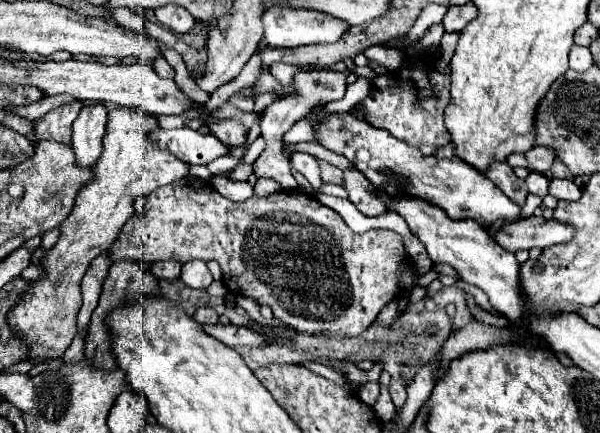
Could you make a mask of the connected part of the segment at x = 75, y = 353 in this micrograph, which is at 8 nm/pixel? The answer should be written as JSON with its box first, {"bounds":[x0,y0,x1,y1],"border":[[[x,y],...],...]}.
{"bounds":[64,335,84,363],"border":[[[76,335],[70,349],[64,353],[64,361],[66,363],[78,363],[82,359],[84,359],[84,339],[80,339],[80,335]]]}

